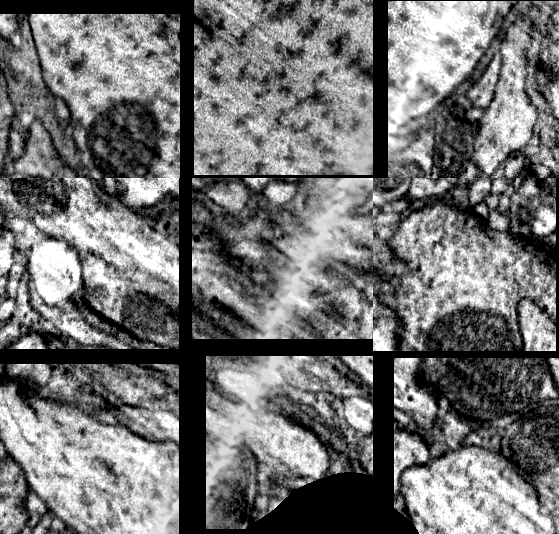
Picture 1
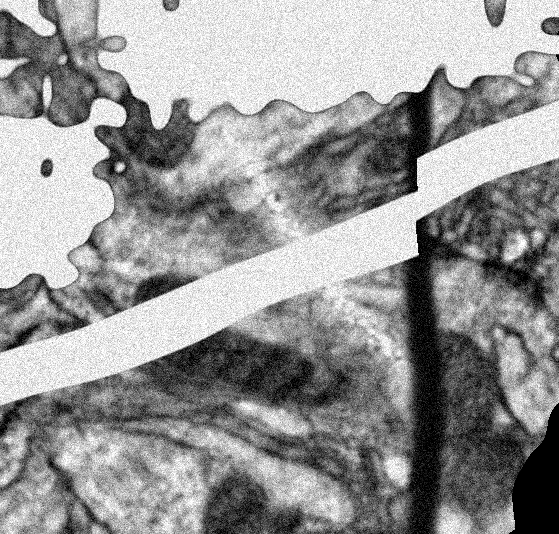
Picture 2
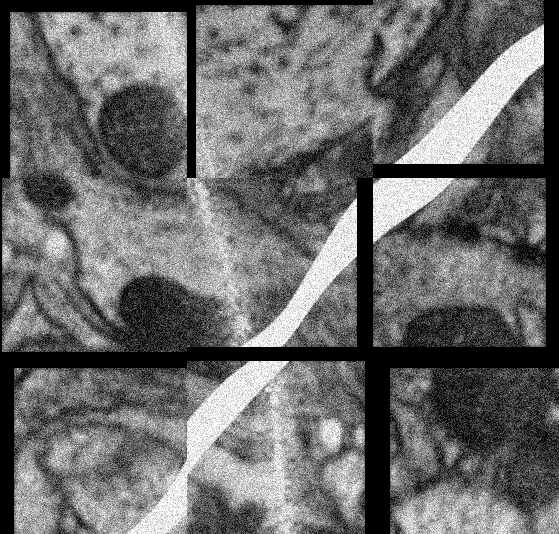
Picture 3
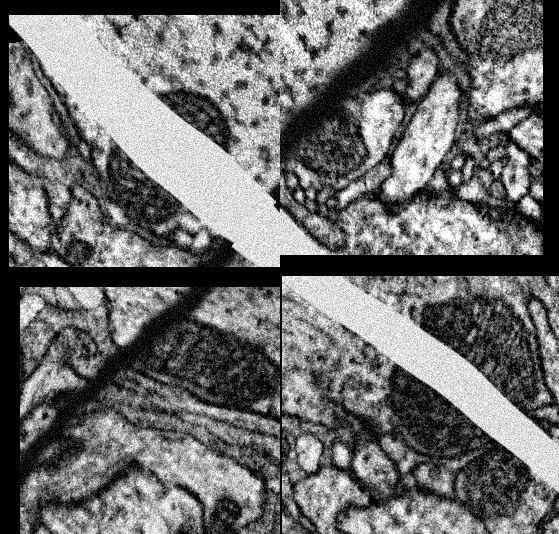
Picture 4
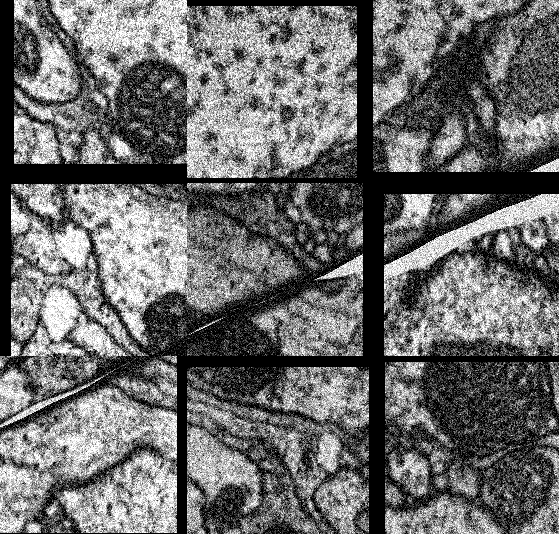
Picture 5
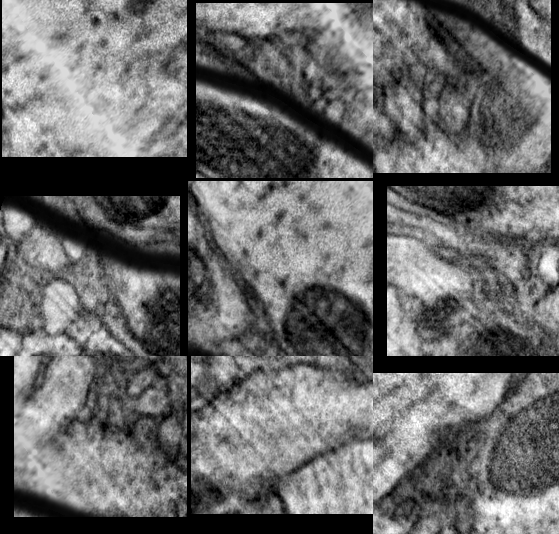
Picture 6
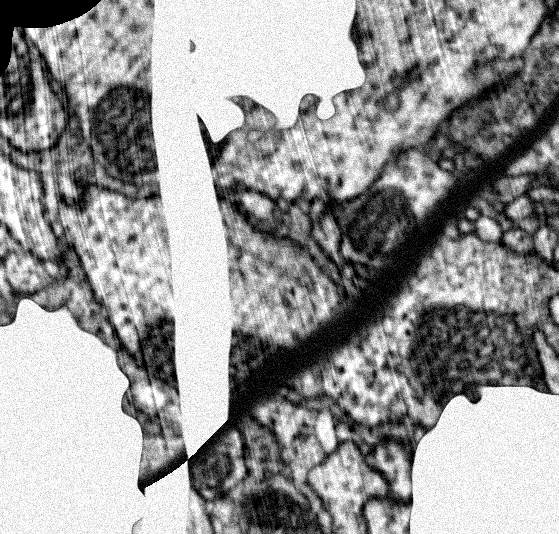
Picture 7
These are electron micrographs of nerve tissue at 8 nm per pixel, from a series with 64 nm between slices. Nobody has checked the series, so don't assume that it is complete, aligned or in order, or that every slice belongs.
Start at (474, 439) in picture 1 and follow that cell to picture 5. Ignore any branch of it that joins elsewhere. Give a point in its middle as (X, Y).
(462, 479)

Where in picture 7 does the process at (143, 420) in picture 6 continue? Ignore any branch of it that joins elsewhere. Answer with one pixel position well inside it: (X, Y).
(519, 240)

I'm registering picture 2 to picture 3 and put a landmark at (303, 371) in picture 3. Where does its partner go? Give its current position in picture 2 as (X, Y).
(367, 405)

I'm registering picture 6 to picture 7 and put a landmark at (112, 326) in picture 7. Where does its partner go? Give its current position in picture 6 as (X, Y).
(127, 310)

